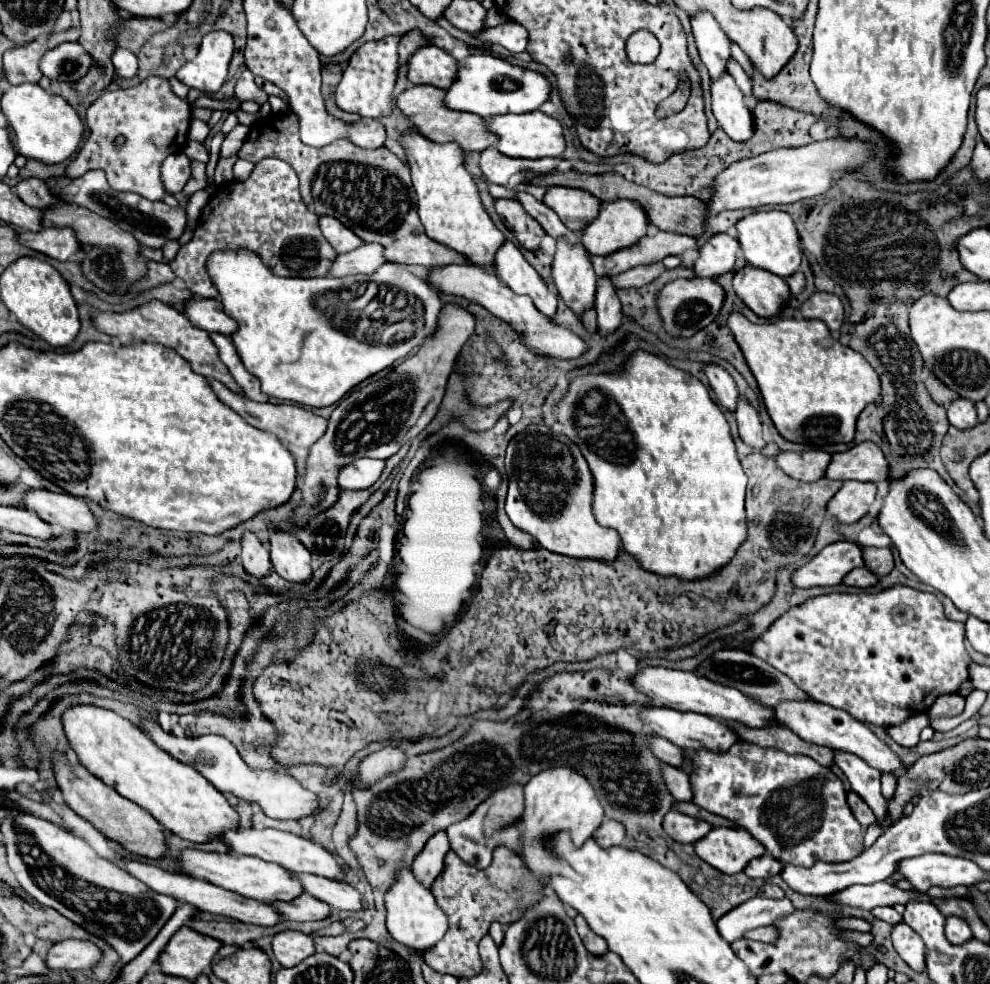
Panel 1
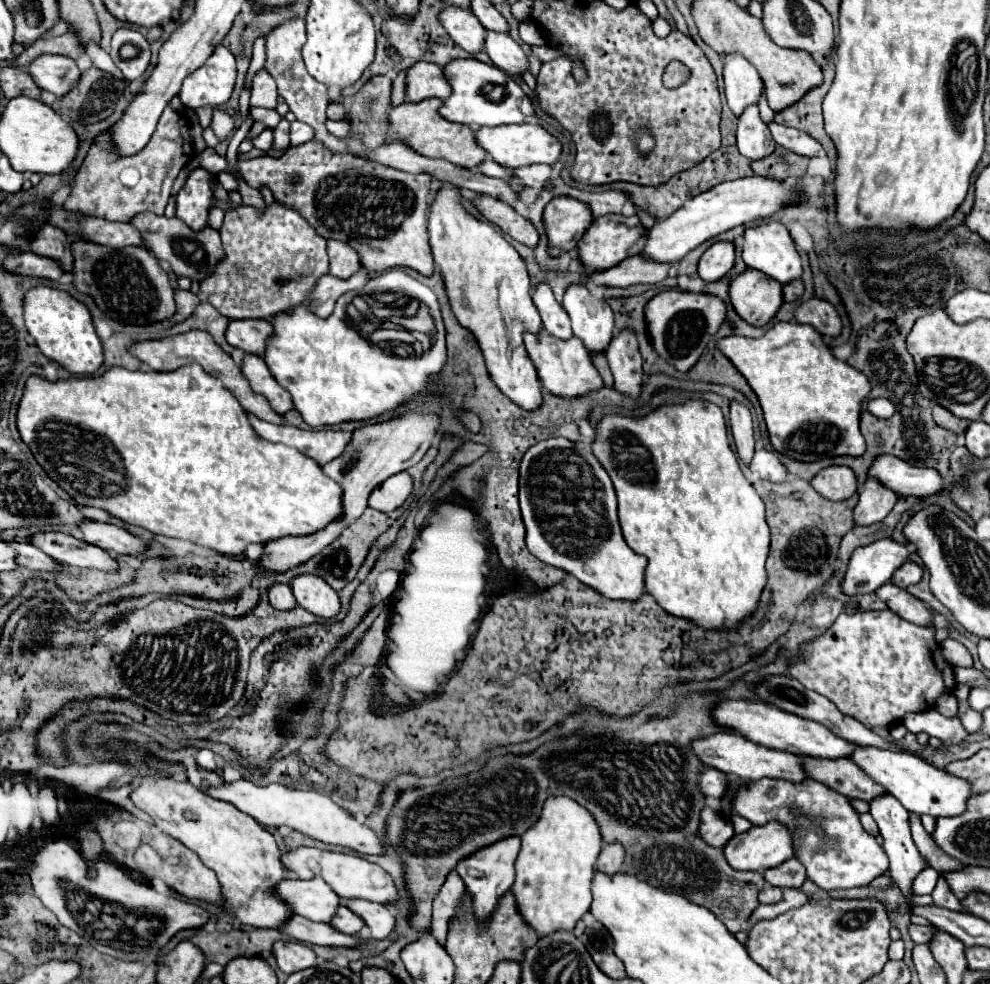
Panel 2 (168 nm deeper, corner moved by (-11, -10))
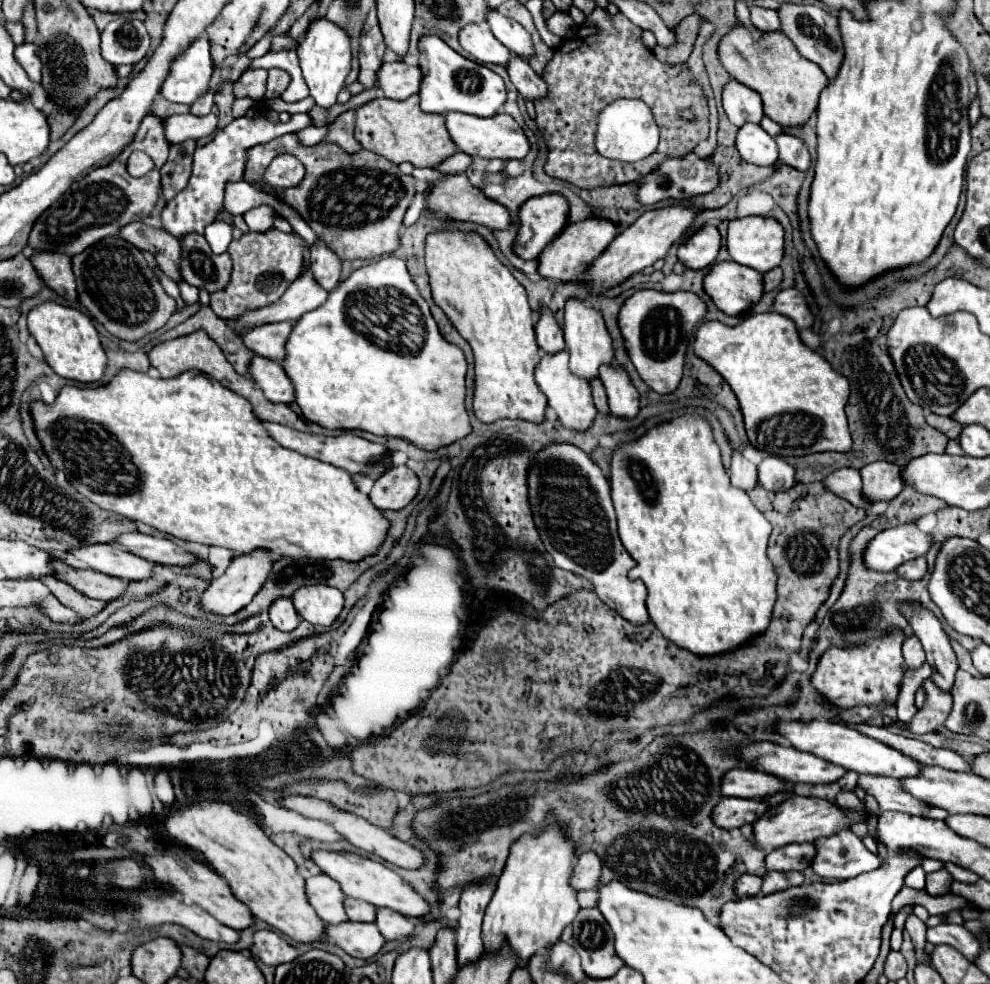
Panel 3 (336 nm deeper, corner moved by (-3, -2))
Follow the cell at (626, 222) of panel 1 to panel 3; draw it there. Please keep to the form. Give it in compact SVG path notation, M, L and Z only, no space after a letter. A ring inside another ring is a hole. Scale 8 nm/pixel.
M588 217L578 223L570 223L540 255L538 259L538 273L546 279L556 279L556 281L576 281L578 277L584 275L584 271L590 269L592 261L596 261L608 245L616 239L620 227L608 219L600 217Z

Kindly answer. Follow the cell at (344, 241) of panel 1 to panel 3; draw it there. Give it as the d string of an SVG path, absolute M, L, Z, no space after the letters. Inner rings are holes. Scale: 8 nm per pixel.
M316 239L316 243L310 247L310 261L316 279L320 279L326 291L332 291L340 283L340 257L322 239Z

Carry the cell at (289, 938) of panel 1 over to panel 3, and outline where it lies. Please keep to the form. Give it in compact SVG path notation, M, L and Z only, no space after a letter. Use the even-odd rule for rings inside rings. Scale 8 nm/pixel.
M256 931L254 935L254 945L258 947L258 957L266 965L282 965L288 961L294 961L300 953L294 949L288 941L284 941L278 933L274 931Z

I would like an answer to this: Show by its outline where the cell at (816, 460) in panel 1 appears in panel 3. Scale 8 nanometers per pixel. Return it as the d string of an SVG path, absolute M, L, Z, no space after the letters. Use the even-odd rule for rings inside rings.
M848 467L836 469L832 475L826 475L822 483L828 491L840 495L842 499L850 501L852 505L862 507L862 509L868 507L868 501L860 495L862 479L860 479L860 473L856 469L848 469Z

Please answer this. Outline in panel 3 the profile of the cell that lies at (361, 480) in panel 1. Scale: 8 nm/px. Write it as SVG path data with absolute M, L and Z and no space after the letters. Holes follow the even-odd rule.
M406 465L390 467L380 479L376 479L370 501L378 509L402 509L418 493L418 477Z

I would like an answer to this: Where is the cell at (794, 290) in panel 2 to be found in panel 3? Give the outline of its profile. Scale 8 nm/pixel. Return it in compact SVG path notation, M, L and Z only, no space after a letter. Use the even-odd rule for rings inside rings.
M780 267L764 273L764 291L770 293L770 291L778 289L780 283L782 283L782 277L784 277L784 275L782 275L782 269L780 269Z

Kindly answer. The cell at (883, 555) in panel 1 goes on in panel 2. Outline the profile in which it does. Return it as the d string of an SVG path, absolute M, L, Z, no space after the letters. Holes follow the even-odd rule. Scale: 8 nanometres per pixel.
M908 561L908 563L904 563L904 565L894 573L892 583L898 585L898 587L902 587L902 589L906 589L908 585L918 583L920 579L922 579L922 567L918 567L916 563Z

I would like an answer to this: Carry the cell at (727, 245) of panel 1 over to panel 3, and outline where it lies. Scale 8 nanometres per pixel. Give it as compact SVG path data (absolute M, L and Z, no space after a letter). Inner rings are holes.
M704 225L678 249L678 259L688 269L706 269L716 261L720 249L720 231L712 225Z

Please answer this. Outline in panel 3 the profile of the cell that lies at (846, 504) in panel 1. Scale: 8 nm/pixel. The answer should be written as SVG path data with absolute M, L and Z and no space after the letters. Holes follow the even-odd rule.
M876 461L860 469L862 475L862 497L868 501L890 501L894 499L904 481L900 477L900 467L888 461Z

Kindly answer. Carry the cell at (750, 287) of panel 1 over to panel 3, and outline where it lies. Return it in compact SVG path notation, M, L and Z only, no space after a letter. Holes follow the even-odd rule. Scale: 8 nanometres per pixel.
M734 261L716 263L704 279L706 293L726 315L738 317L750 311L764 293L762 273Z

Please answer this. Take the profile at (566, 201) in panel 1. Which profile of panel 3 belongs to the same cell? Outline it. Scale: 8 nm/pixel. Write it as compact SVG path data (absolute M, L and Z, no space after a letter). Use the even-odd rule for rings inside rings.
M546 193L540 197L528 199L520 209L520 231L518 231L518 241L514 243L514 251L522 259L538 259L542 249L546 245L550 245L566 227L568 211L570 211L570 205L568 205L566 197L558 195L558 193Z

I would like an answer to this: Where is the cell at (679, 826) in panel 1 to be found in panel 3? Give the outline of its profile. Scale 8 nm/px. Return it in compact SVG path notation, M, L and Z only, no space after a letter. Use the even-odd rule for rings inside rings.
M722 797L716 803L716 807L712 809L712 821L716 827L734 829L734 827L740 827L744 823L754 823L766 811L768 811L768 807L754 801L754 799Z

